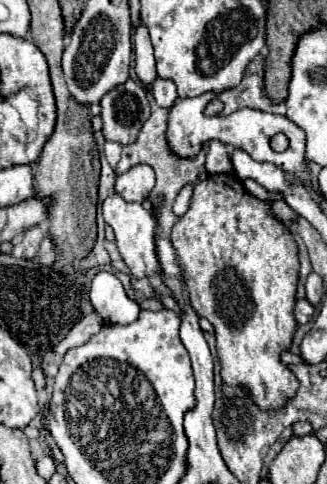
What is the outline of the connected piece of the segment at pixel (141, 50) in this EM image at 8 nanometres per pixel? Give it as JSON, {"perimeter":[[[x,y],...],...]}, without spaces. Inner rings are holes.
{"perimeter":[[[142,20],[134,28],[134,62],[136,62],[136,72],[140,80],[150,88],[150,80],[154,80],[156,76],[156,64],[154,64],[148,28],[144,26]]]}

